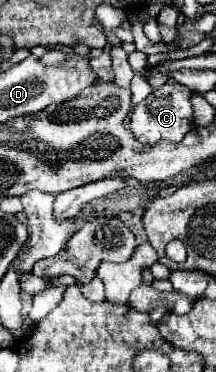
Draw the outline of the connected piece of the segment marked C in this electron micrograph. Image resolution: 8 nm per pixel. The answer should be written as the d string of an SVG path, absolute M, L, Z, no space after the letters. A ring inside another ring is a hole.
M167 81L163 87L155 89L145 101L141 101L131 119L131 131L135 139L143 145L153 145L161 139L167 141L181 141L187 131L193 129L193 107L191 107L191 91L183 87L181 83Z

